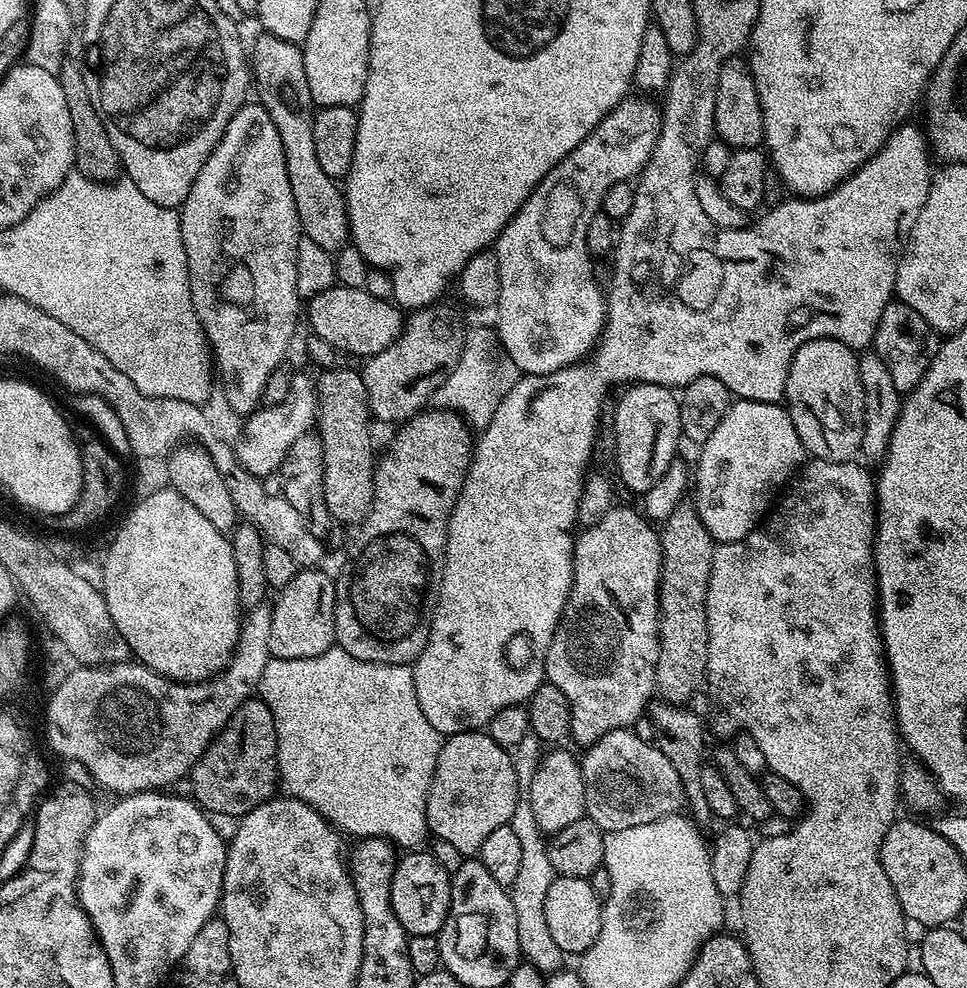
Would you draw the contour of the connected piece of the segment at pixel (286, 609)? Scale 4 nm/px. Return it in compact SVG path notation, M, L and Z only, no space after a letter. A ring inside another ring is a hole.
M322 571L315 573L316 580L297 578L286 587L279 589L277 596L280 597L272 604L272 621L270 622L270 653L273 657L281 660L310 658L333 647L336 639L336 580Z

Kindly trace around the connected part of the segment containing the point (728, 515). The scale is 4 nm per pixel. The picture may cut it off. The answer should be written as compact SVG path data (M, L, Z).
M737 399L728 409L722 422L718 422L714 434L710 434L710 438L699 452L700 461L697 462L696 468L694 464L694 492L696 488L694 507L702 518L706 530L712 535L713 541L720 544L743 540L745 536L757 531L758 525L769 511L768 503L771 502L776 488L783 489L806 460L802 438L798 436L798 430L795 429L787 407L742 399Z

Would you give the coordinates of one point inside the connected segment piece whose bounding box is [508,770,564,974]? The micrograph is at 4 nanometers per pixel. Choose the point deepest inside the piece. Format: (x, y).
(528, 891)

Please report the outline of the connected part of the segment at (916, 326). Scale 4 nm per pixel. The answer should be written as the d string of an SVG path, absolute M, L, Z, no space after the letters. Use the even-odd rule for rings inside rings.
M898 298L889 302L886 310L882 310L882 318L878 318L878 330L872 339L875 354L890 370L894 386L901 394L915 392L941 343L941 337L928 325L926 318L922 318L914 306L904 304Z

